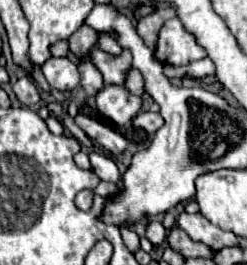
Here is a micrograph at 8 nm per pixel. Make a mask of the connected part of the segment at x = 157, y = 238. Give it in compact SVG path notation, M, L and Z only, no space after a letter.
M153 220L153 222L147 224L147 234L145 236L149 238L151 244L161 244L165 240L165 234L167 234L167 230L163 228L163 224L159 220Z

